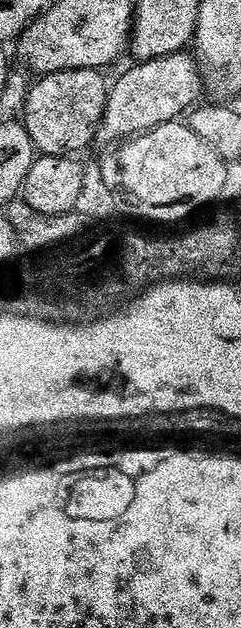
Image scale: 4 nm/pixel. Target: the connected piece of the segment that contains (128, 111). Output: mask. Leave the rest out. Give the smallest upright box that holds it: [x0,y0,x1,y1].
[97,53,203,145]

